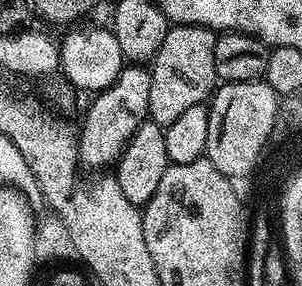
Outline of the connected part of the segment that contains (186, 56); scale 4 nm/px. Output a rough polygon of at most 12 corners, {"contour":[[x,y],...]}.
{"contour":[[168,26],[150,60],[149,119],[167,128],[216,86],[216,32]]}

